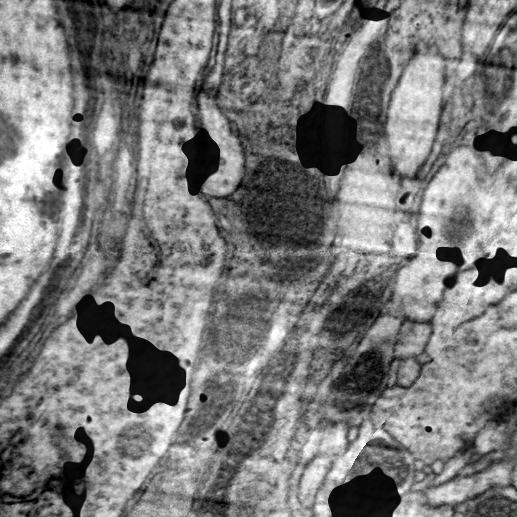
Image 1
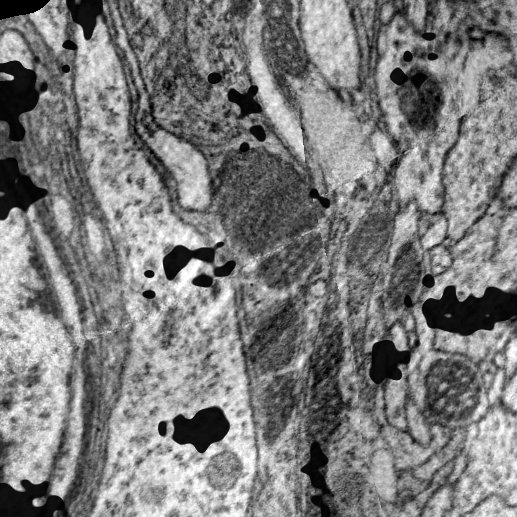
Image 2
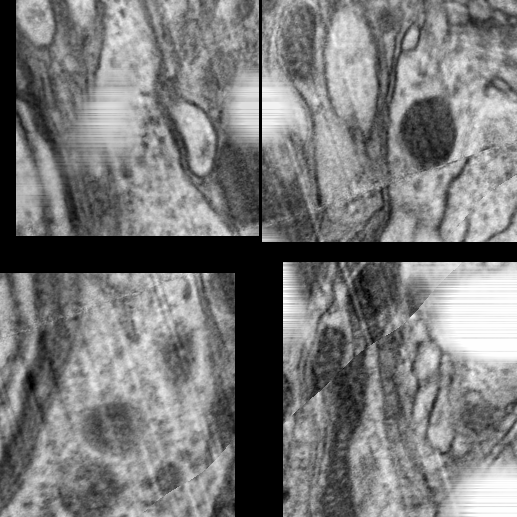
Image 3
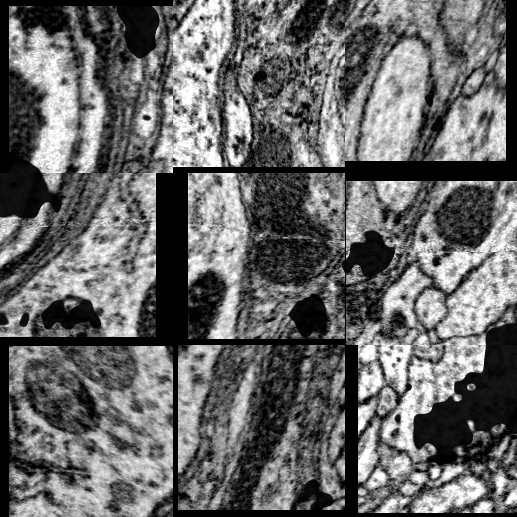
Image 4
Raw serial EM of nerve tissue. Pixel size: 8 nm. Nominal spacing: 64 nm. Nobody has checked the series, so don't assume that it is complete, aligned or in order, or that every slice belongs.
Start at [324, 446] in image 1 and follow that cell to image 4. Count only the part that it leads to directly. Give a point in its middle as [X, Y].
[372, 380]

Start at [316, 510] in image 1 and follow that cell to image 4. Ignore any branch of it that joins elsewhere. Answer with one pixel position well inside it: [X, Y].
[363, 461]

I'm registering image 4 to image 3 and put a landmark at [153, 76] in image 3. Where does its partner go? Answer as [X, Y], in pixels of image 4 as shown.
[220, 57]

